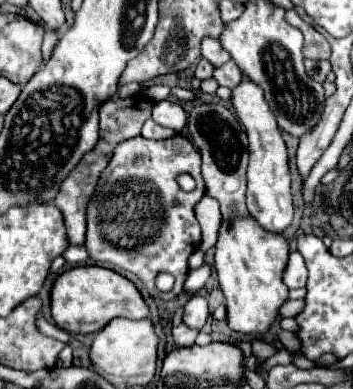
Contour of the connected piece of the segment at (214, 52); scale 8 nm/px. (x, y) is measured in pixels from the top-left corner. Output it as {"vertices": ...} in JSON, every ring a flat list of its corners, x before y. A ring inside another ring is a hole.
{"vertices":[[203,39,201,43,201,51,203,51,203,59,209,59,209,63,213,67,221,67,225,65,231,57,223,51,223,47,219,45,217,39]]}

